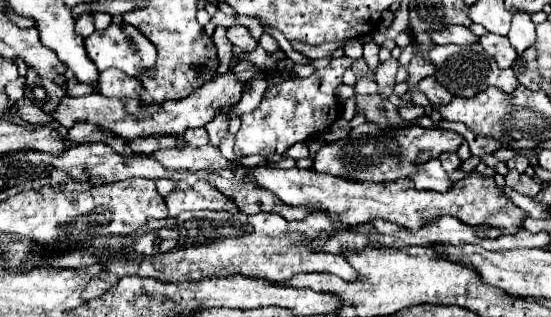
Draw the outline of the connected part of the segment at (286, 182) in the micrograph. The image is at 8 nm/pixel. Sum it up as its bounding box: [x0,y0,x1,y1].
[246,166,526,238]

